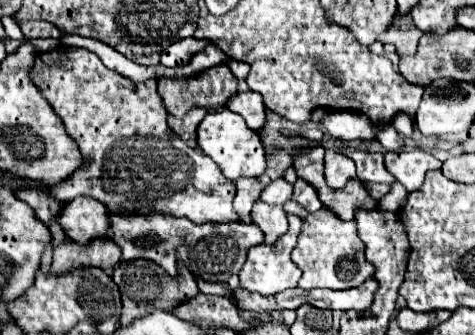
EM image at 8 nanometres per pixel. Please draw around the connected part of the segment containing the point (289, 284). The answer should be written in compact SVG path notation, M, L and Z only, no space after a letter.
M291 214L289 216L289 230L287 230L285 236L281 236L273 246L267 246L267 244L253 246L247 254L247 260L245 260L243 268L239 270L241 288L245 288L249 292L257 292L261 296L273 296L273 294L279 294L287 288L295 288L299 278L301 278L301 270L291 262L291 250L297 244L299 230L301 230L301 218Z

